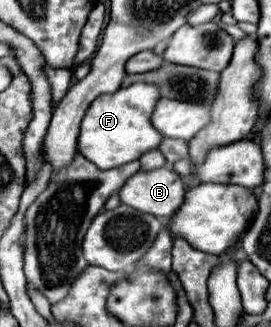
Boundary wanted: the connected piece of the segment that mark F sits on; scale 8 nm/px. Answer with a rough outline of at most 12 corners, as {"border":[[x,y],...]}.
{"border":[[159,87],[93,101],[79,153],[99,169],[137,161],[163,135],[151,125]]}

